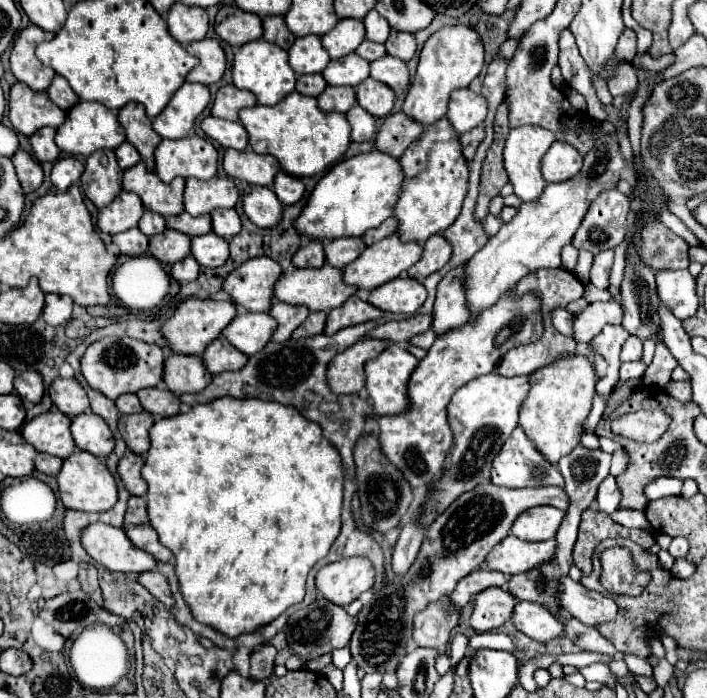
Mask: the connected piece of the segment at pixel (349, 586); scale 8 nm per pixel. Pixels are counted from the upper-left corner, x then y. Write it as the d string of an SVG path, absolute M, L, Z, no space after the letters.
M345 557L317 573L317 589L335 605L349 605L375 583L373 563L365 557Z

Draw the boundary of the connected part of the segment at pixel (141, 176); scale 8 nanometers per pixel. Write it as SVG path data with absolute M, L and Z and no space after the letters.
M139 161L133 169L127 169L123 175L123 191L137 193L145 209L163 217L179 215L183 211L183 187L185 179L181 177L175 177L169 185L165 185L157 173L145 169L143 161Z

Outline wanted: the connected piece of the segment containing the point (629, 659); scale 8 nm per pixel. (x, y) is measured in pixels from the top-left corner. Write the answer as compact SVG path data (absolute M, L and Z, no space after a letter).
M627 655L625 657L625 663L631 671L631 675L641 675L641 677L653 677L653 669L649 667L647 659L639 659L635 655Z

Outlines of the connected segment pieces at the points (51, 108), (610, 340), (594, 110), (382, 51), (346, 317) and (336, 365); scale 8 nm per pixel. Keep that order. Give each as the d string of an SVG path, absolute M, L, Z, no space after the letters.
M15 83L9 95L9 121L15 131L33 135L43 127L59 127L65 123L65 111L53 105L47 93L29 89L23 83Z
M605 325L605 329L591 341L591 349L603 355L608 365L606 375L596 384L596 391L604 397L610 395L619 379L621 345L627 337L629 333L621 325Z
M569 29L561 33L559 49L561 49L559 67L561 67L565 83L571 89L579 91L587 99L587 107L589 107L593 117L603 119L605 113L603 113L603 107L601 107L601 103L599 103L599 99L595 95L595 85L593 85L595 73L589 71L589 65L585 65L585 59L581 57L581 53L577 49L577 43L575 43L575 37L571 35Z
M363 41L359 47L357 47L357 51L355 51L357 55L361 55L363 59L367 59L367 61L375 61L375 59L381 59L383 55L387 55L387 49L385 49L385 45L381 45L381 43L373 43L373 41Z
M353 295L345 301L345 305L327 313L325 333L333 335L339 329L345 329L345 327L357 325L357 323L365 323L365 321L371 321L371 319L379 319L381 315L383 315L381 309L377 309L377 307L369 305L367 301L361 301L357 295Z
M369 337L357 341L343 353L335 355L327 369L331 391L337 395L359 393L365 387L365 363L369 359L375 359L385 347L387 341Z

